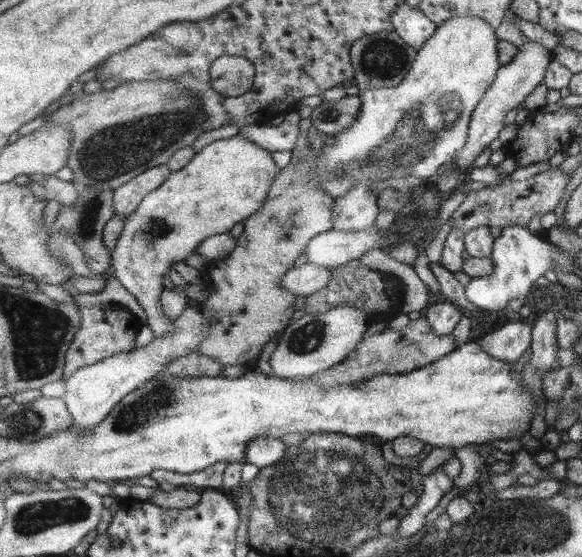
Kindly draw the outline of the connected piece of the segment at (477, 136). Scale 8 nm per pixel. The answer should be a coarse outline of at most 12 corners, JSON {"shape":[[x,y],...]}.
{"shape":[[525,40],[473,110],[465,150],[450,166],[469,172],[507,113],[544,82],[554,61]]}

